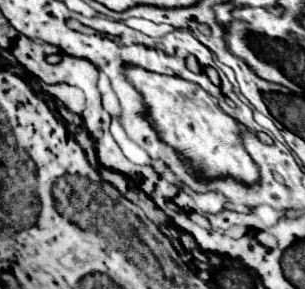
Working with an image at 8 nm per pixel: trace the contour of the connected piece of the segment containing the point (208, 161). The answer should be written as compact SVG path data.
M127 65L125 71L127 79L143 95L143 101L149 109L149 121L157 129L159 137L177 149L191 171L201 171L207 179L221 175L231 175L233 179L245 183L255 183L259 179L257 165L247 155L239 139L243 127L233 117L225 115L213 97L207 95L199 85L181 77L167 77L133 65Z

